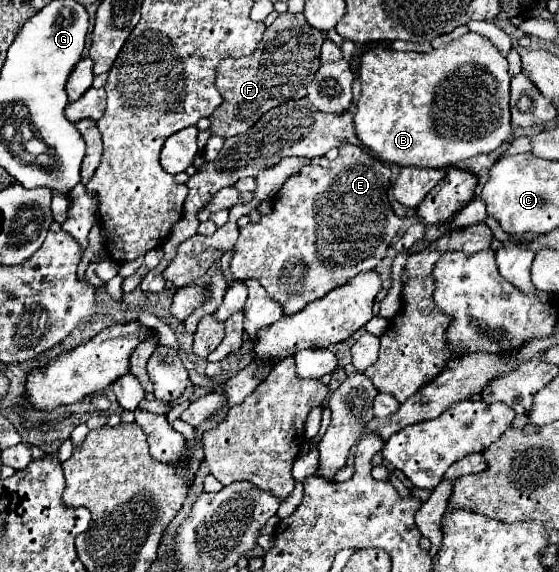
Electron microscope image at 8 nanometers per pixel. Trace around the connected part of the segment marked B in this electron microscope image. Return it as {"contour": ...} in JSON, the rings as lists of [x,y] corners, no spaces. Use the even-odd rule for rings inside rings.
{"contour":[[[466,33],[460,39],[454,39],[428,53],[374,47],[362,57],[360,79],[362,95],[356,103],[358,111],[354,115],[354,131],[362,147],[366,147],[372,157],[380,159],[382,163],[398,167],[418,165],[444,169],[468,157],[498,149],[512,133],[508,109],[508,61],[490,39],[478,33]]]}

